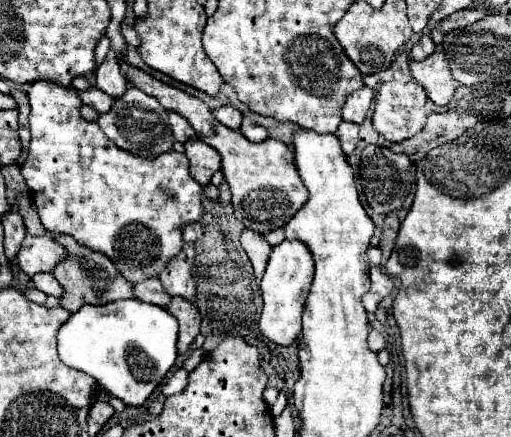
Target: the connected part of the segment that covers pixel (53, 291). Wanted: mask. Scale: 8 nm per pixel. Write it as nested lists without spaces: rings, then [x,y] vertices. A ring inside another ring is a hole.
[[[51,272],[35,274],[33,276],[33,282],[35,282],[35,288],[41,290],[41,292],[45,292],[47,296],[61,298],[61,294],[63,294],[63,286],[59,286],[59,282],[55,282],[55,276]]]

